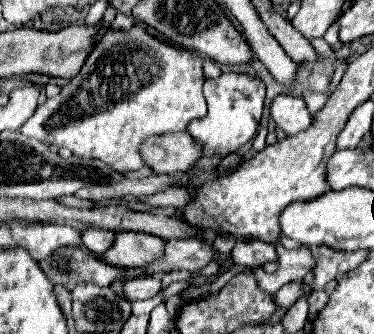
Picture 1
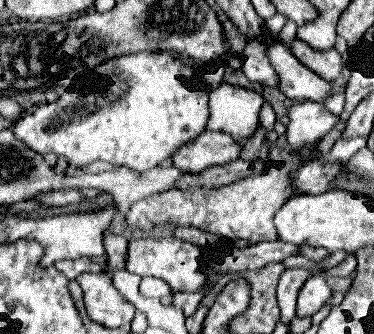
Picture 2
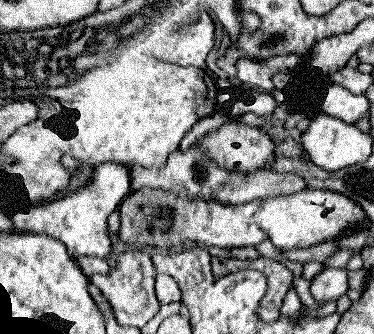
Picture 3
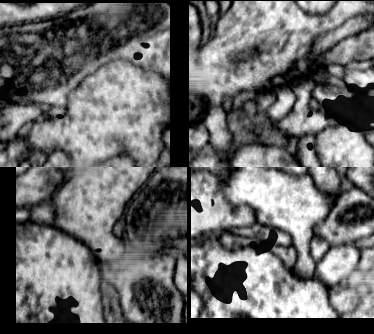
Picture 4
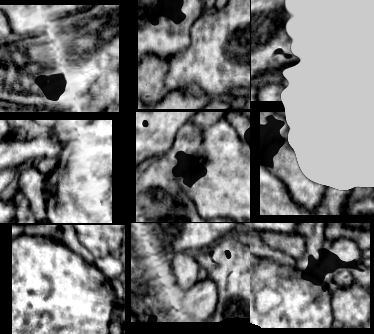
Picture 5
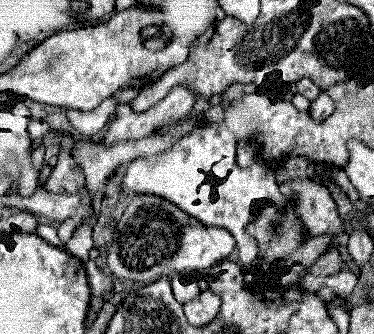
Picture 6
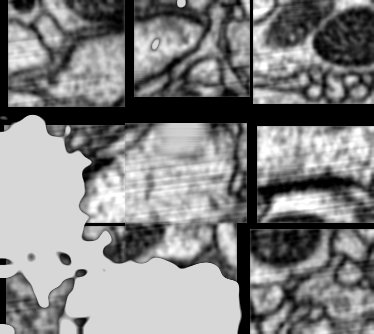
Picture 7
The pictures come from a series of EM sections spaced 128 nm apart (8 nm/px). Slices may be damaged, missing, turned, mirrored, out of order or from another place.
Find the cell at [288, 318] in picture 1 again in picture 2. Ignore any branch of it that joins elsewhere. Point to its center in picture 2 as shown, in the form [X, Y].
[314, 294]

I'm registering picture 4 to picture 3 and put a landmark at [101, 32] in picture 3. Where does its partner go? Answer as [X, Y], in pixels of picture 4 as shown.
[89, 27]

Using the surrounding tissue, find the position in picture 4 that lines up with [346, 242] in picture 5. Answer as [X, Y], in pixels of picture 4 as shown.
[357, 233]

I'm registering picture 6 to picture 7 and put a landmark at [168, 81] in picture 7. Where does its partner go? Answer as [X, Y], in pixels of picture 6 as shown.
[159, 96]

